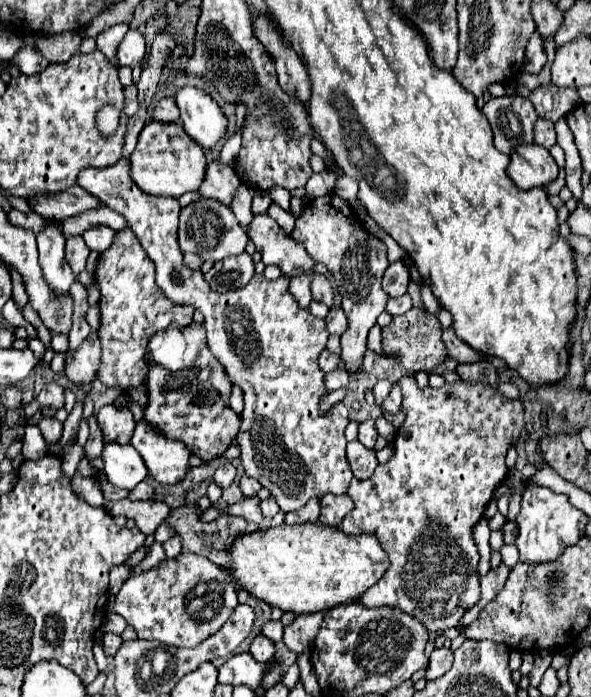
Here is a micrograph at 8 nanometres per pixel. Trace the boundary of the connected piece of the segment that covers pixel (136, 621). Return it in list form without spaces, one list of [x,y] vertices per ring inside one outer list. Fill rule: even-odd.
[[[180,554],[178,558],[166,558],[152,570],[128,578],[116,594],[114,612],[136,630],[138,638],[158,640],[176,648],[196,648],[224,626],[236,604],[238,590],[228,570],[204,556]]]

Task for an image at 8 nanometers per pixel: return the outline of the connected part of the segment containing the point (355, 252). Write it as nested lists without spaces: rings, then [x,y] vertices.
[[[326,194],[310,200],[296,220],[292,238],[306,248],[314,262],[326,264],[326,268],[334,276],[336,290],[342,294],[342,310],[350,322],[350,328],[342,336],[340,358],[344,360],[344,368],[348,372],[358,370],[366,350],[368,330],[376,324],[376,318],[384,312],[388,300],[380,282],[384,270],[390,264],[386,258],[386,246],[380,246],[382,242],[364,230],[356,216],[352,216],[352,208],[348,206],[348,202],[336,194]]]

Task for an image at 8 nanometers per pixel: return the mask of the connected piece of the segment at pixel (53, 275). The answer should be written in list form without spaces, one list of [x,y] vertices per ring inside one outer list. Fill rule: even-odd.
[[[56,222],[48,224],[38,236],[38,252],[40,252],[40,268],[44,274],[44,280],[48,282],[54,296],[66,296],[70,294],[70,286],[79,281],[88,288],[92,282],[92,273],[84,270],[78,276],[70,270],[66,258],[64,258],[64,238],[56,226]]]

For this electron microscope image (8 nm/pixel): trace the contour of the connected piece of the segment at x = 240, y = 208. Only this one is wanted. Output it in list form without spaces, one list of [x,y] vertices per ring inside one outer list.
[[[244,184],[239,186],[238,192],[236,192],[236,198],[234,198],[234,202],[232,202],[232,212],[236,214],[236,218],[238,218],[238,222],[240,222],[240,226],[248,232],[248,226],[250,226],[250,222],[252,222],[252,218],[254,218],[254,214],[252,214],[252,210],[250,210],[250,196],[252,196],[252,188],[246,188]]]

